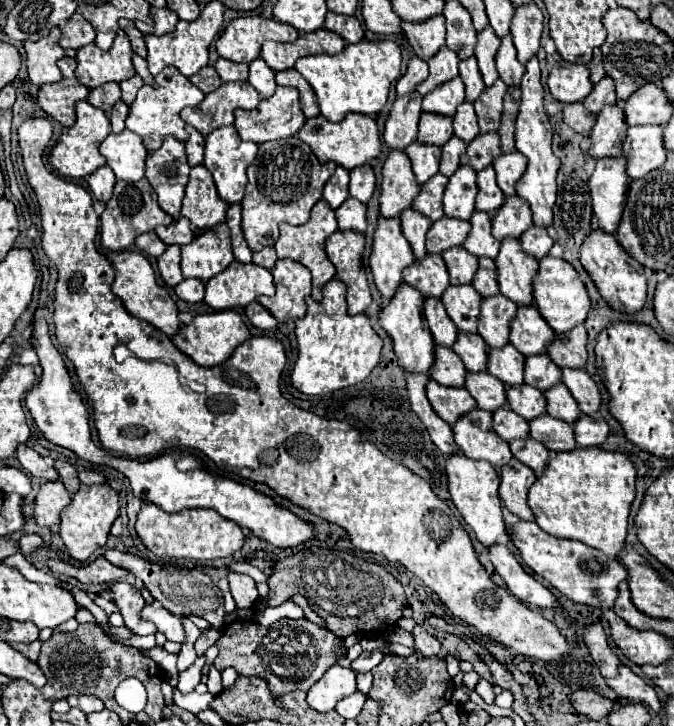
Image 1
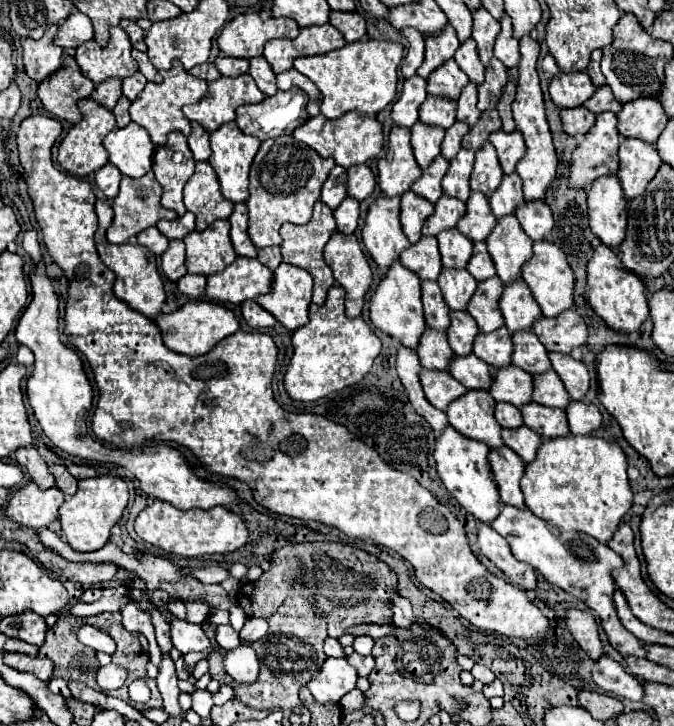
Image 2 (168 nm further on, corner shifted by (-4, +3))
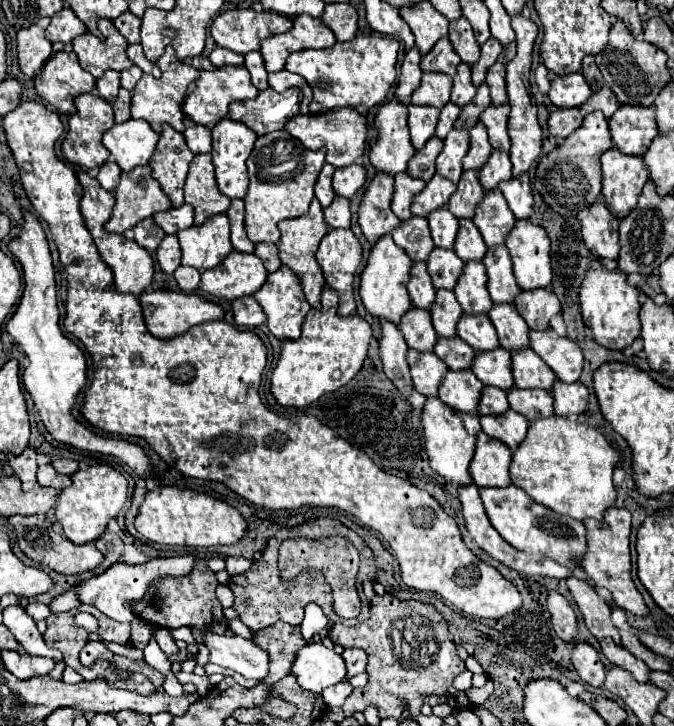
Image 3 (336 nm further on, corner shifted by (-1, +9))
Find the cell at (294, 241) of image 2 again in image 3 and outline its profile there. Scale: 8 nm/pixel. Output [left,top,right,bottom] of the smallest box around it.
[279,199,327,309]

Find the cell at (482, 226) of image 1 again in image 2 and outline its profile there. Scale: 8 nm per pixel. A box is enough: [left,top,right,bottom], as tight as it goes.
[458,191,496,241]

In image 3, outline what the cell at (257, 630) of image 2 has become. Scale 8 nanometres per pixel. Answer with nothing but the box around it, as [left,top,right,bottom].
[205,631,269,679]

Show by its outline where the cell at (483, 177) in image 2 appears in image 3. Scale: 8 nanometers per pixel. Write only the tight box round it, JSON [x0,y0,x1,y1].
[463,121,491,171]

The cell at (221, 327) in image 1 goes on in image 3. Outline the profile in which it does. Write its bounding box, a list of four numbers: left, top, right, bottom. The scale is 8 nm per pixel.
[139,291,223,339]

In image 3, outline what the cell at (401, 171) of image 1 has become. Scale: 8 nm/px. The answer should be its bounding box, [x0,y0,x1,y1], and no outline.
[369,99,415,175]

